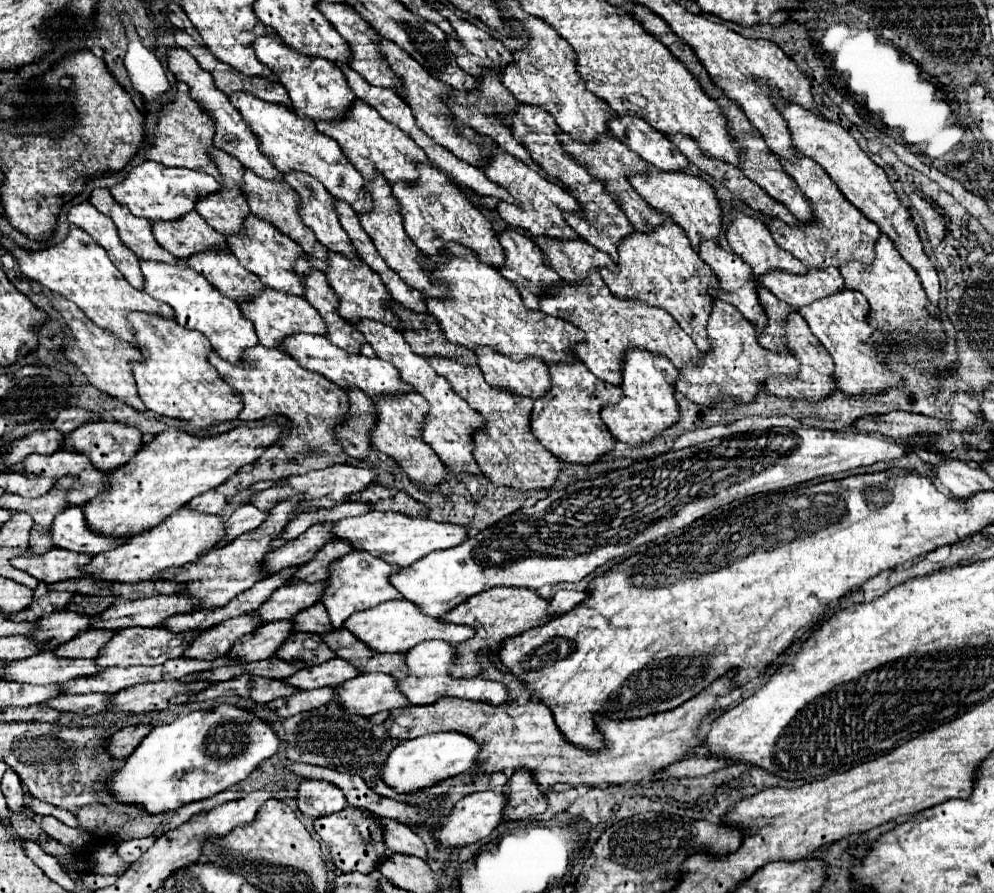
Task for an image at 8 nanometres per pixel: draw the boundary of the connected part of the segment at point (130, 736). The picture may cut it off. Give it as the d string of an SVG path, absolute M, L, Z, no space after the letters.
M129 726L121 728L109 738L109 754L113 754L115 760L125 760L139 744L141 740L151 732L151 726Z

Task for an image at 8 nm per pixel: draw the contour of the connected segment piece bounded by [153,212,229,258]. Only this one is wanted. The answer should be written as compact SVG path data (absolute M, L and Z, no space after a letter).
M191 212L175 222L153 222L153 234L159 246L163 246L167 252L171 252L177 258L189 258L201 250L209 250L209 246L221 246L223 250L229 250L225 246L225 236L213 230L197 212Z

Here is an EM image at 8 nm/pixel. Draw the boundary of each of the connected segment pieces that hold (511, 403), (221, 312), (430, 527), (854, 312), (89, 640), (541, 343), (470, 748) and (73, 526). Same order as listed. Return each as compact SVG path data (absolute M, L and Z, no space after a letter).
M435 356L435 358L429 358L429 362L437 370L439 376L447 378L453 392L465 398L465 402L469 402L469 406L477 410L487 422L483 432L475 434L475 454L473 456L481 472L495 486L509 486L521 492L541 490L541 488L549 490L557 480L561 462L557 456L549 454L549 450L545 450L541 442L537 442L537 438L529 430L529 414L533 412L533 400L491 388L485 382L479 368L465 366L459 360Z
M141 260L141 270L145 274L145 292L165 304L169 304L175 312L175 320L189 328L205 334L213 346L213 350L233 364L245 362L245 350L259 344L259 338L253 330L253 324L241 314L237 302L223 296L217 288L209 286L209 282L187 266L187 260L177 260L177 264L165 262L149 262Z
M367 512L357 518L337 520L333 524L331 532L337 540L349 542L353 546L353 550L377 554L377 558L385 558L385 562L393 562L393 564L405 568L433 550L445 550L445 548L457 546L459 542L463 542L467 538L469 530L465 526L439 524L439 522L433 522L427 518L411 518L405 514Z
M845 290L833 296L827 296L823 300L817 300L809 306L799 308L801 316L807 320L813 334L819 338L819 342L827 348L835 362L835 380L837 388L849 396L859 394L881 394L889 388L903 388L903 380L899 374L887 368L883 358L879 358L877 348L871 340L873 330L867 324L869 316L869 304L865 302L865 296L855 290Z
M85 630L85 634L77 634L77 638L61 644L55 654L57 658L95 658L111 636L113 632L107 630Z
M449 244L447 256L447 264L437 264L435 278L449 286L451 298L425 298L425 304L429 312L439 320L441 330L449 342L473 352L477 346L489 346L513 360L535 356L545 364L565 362L565 354L573 354L573 342L585 342L585 336L581 330L577 330L577 326L543 312L527 310L517 286L513 286L507 278L501 278L495 268L479 264L471 250L459 244Z
M459 732L425 734L395 746L389 758L385 760L379 776L387 786L395 788L399 794L411 794L467 772L469 768L477 764L475 762L477 754L479 754L479 744L465 734L459 734Z
M69 506L61 514L57 514L57 518L53 518L51 542L55 548L95 556L99 552L107 552L123 544L125 538L111 538L111 536L101 536L101 534L91 532L87 528L83 508Z

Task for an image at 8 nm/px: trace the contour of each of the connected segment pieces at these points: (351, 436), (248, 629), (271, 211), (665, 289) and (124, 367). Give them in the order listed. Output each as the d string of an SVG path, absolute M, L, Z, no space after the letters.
M359 388L347 390L351 402L351 418L337 426L337 438L351 458L365 460L371 452L369 430L373 430L373 400Z
M243 614L231 620L225 620L221 626L213 626L193 642L193 646L185 648L183 656L195 658L195 660L215 660L219 656L225 656L233 642L239 640L245 634L251 634L259 626L259 618L255 614Z
M245 170L245 196L249 202L249 208L253 214L257 214L257 218L265 220L265 222L273 222L277 226L277 230L281 230L283 234L287 234L291 240L295 240L307 254L313 254L315 258L321 258L325 262L325 246L317 242L315 234L301 222L301 214L297 210L297 192L287 184L287 182L275 182L275 180L263 180L257 174L253 174L251 170Z
M669 218L661 228L655 228L655 232L633 232L619 244L619 274L609 272L607 268L601 268L599 274L617 298L637 298L649 306L665 308L665 312L669 312L695 340L701 352L711 350L705 326L713 310L713 296L709 290L717 288L717 278L713 270L709 270L709 266L693 252L685 232Z
M53 296L53 306L61 312L65 324L73 332L73 338L67 340L65 358L71 364L75 364L87 376L91 386L95 386L97 390L101 390L107 396L113 396L113 398L121 400L123 404L135 408L137 412L145 412L147 408L137 394L133 372L131 372L131 362L143 362L143 356L139 354L139 350L129 348L129 344L117 340L113 334L107 334L103 328L93 326L93 322L71 300L67 300L63 296Z

